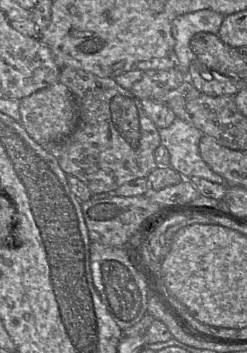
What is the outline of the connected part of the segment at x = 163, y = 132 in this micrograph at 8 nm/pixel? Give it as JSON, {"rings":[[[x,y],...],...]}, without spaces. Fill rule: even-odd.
{"rings":[[[176,117],[169,127],[159,129],[159,135],[161,145],[165,146],[170,154],[170,167],[180,173],[184,179],[202,178],[226,186],[225,179],[213,172],[200,155],[199,143],[203,136],[200,130]]]}

